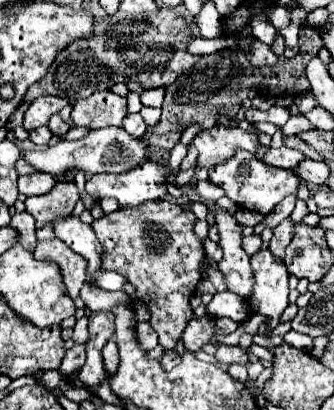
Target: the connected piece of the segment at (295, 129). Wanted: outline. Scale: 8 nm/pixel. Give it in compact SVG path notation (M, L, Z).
M297 116L297 118L289 118L287 120L287 124L283 126L283 134L293 134L293 136L297 136L297 134L303 134L303 132L309 132L309 130L317 130L305 116Z

